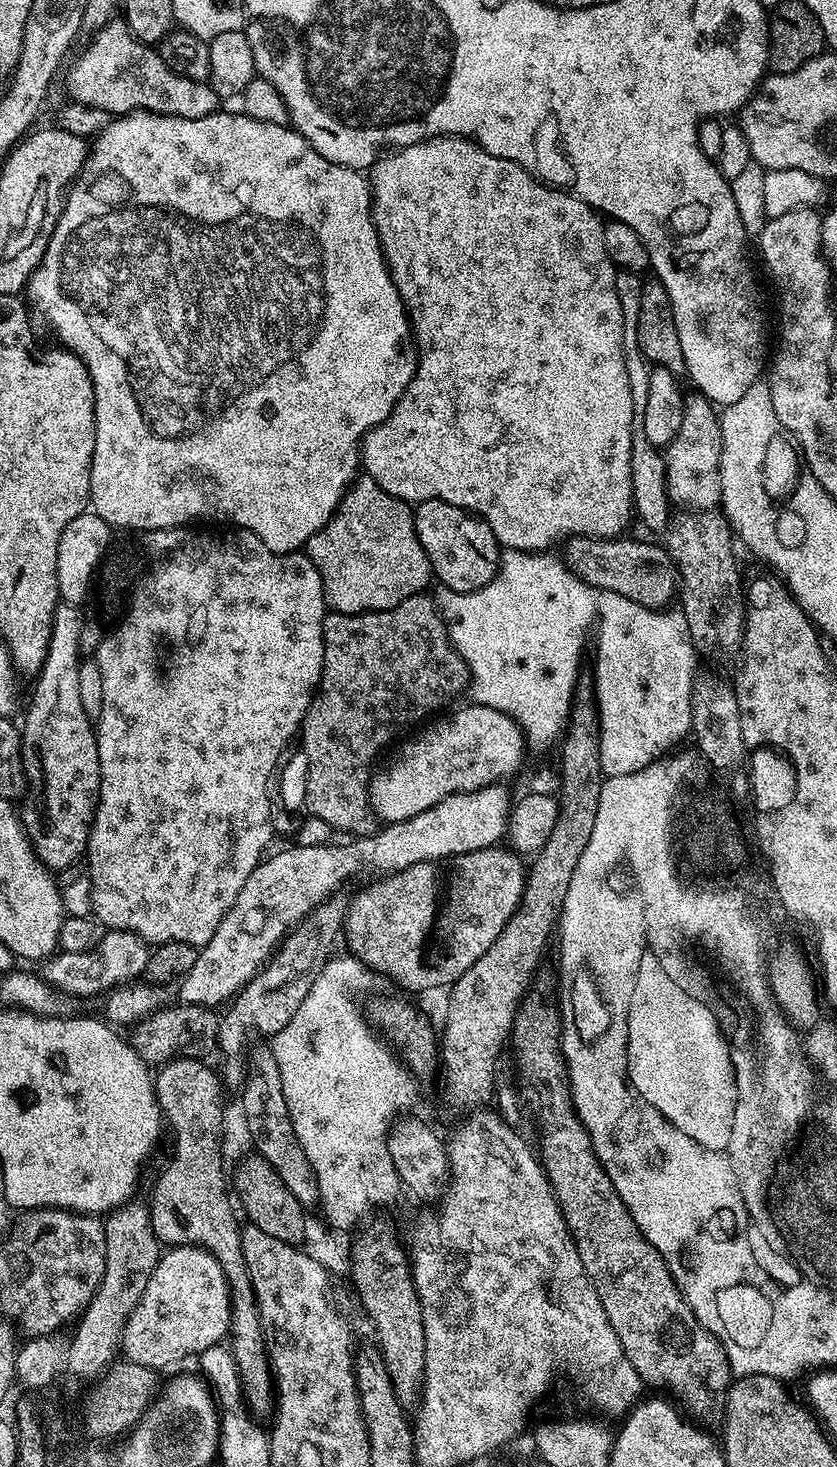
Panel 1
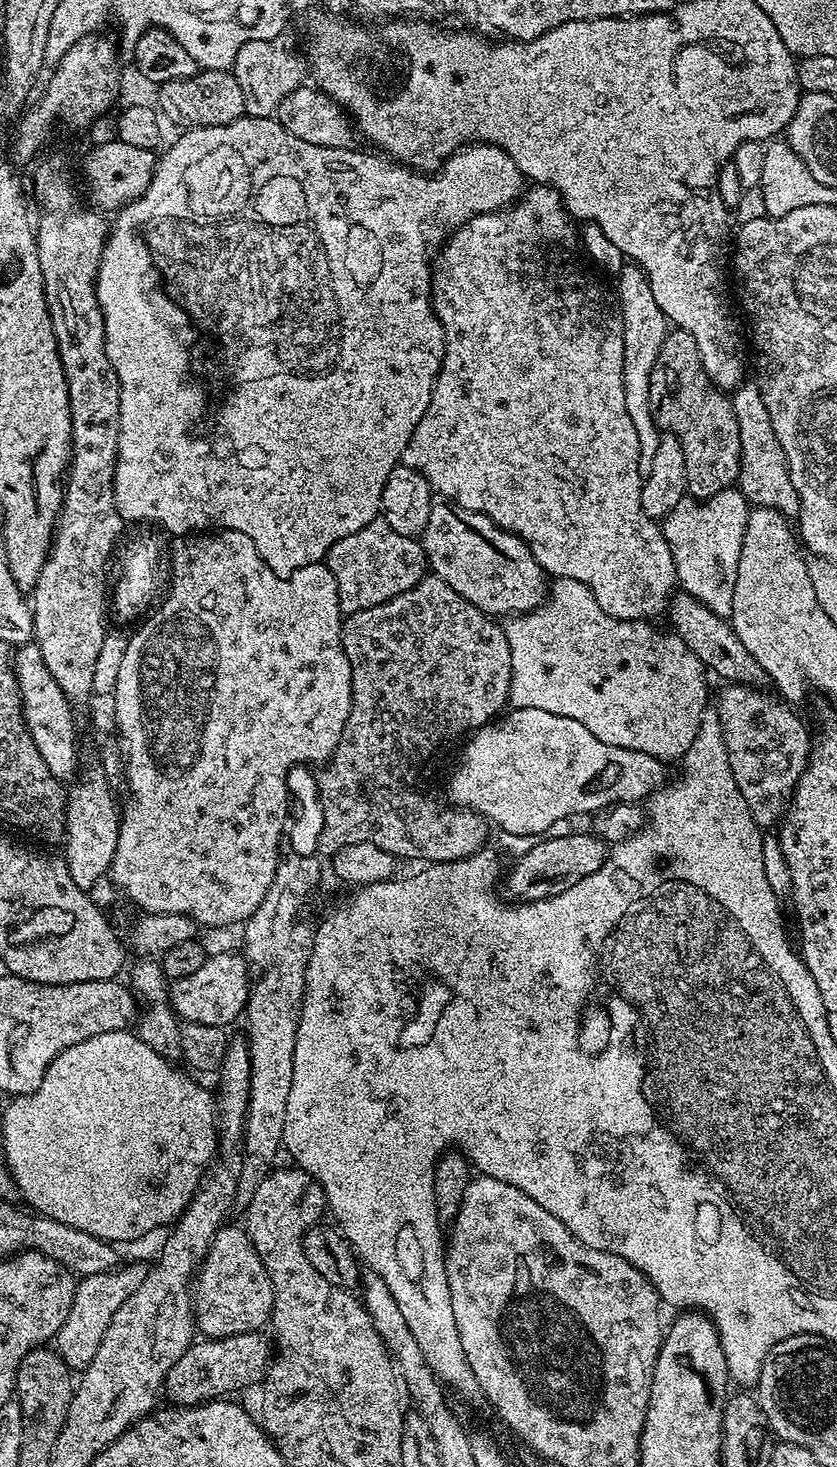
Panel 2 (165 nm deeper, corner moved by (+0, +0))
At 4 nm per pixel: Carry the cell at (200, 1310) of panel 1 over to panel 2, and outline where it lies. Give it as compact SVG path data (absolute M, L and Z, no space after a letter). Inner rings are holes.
M240 1226L219 1228L198 1269L198 1283L194 1288L197 1329L208 1338L263 1329L263 1324L265 1327L272 1319L273 1302L270 1274L266 1274L266 1266L254 1250L247 1231Z

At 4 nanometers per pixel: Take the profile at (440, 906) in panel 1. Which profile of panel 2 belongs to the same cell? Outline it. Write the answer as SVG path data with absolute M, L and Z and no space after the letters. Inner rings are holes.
M572 832L569 836L549 835L547 838L537 839L533 843L537 844L526 849L521 854L520 861L509 872L507 869L502 880L503 891L504 888L508 891L507 899L512 902L545 900L562 894L562 890L570 890L570 886L598 871L608 858L609 845L601 837L584 832Z

